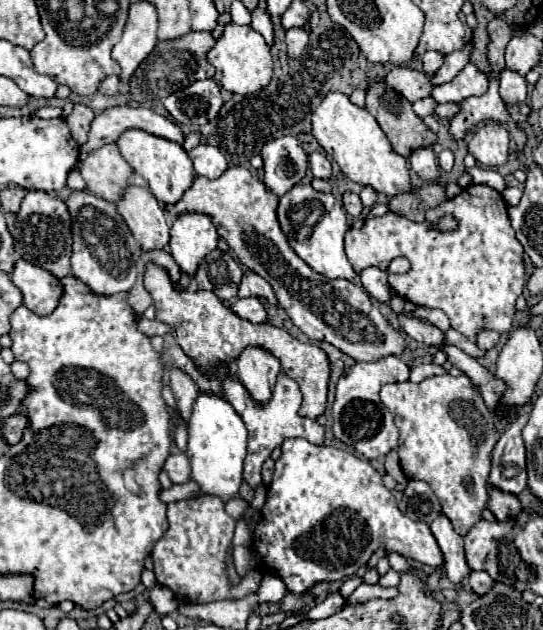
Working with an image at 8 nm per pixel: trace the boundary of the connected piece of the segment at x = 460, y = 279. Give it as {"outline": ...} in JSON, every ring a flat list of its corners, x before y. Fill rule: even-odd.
{"outline":[[471,184,461,190,451,200,445,200,443,204,431,208,425,212,425,224,417,224,397,212,387,212,385,216,367,218,361,228,349,228,345,234,345,252,353,268,363,270,367,266,377,266,381,270,387,270,391,260,405,256,411,262,411,270,405,274,389,274,391,288,405,300,411,300,417,306,425,308,439,308,449,316,451,328,459,330,469,340,477,340,477,334,483,330,495,330,499,334,509,332,513,324,513,316,517,312,515,302,521,296,527,272,525,272,525,260,523,260,523,246,515,238,515,232,509,224,507,206,503,196,483,184],[441,214,453,214,459,220,459,228,455,232,437,232,431,230,431,222,435,222]]}

